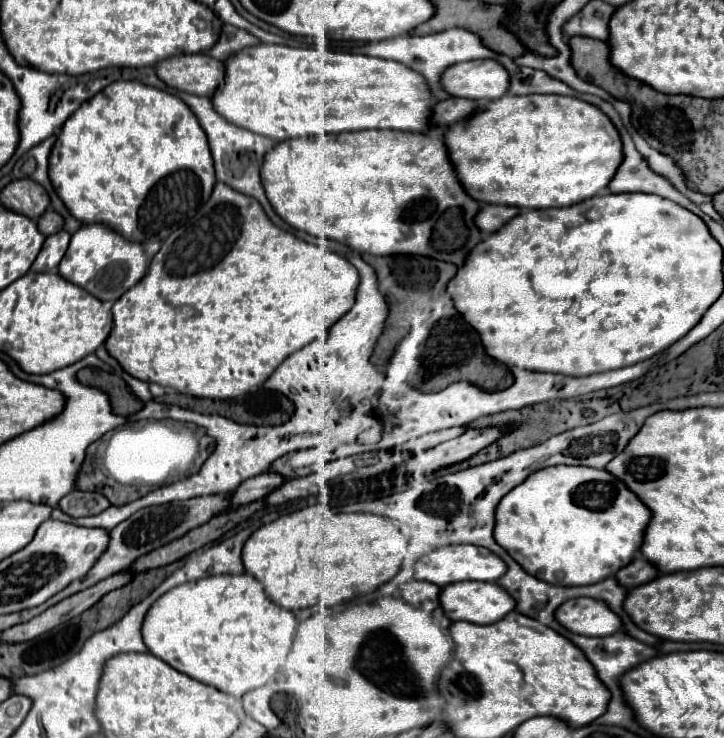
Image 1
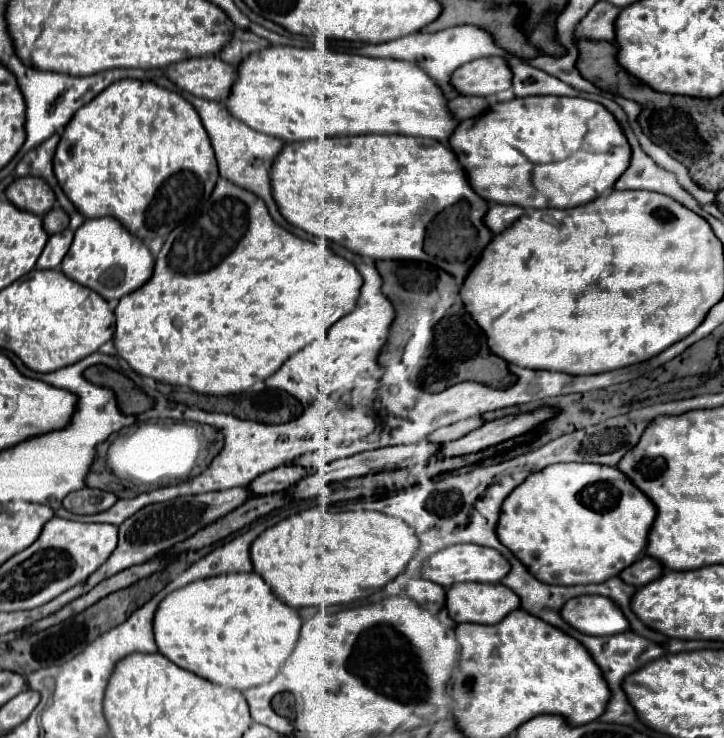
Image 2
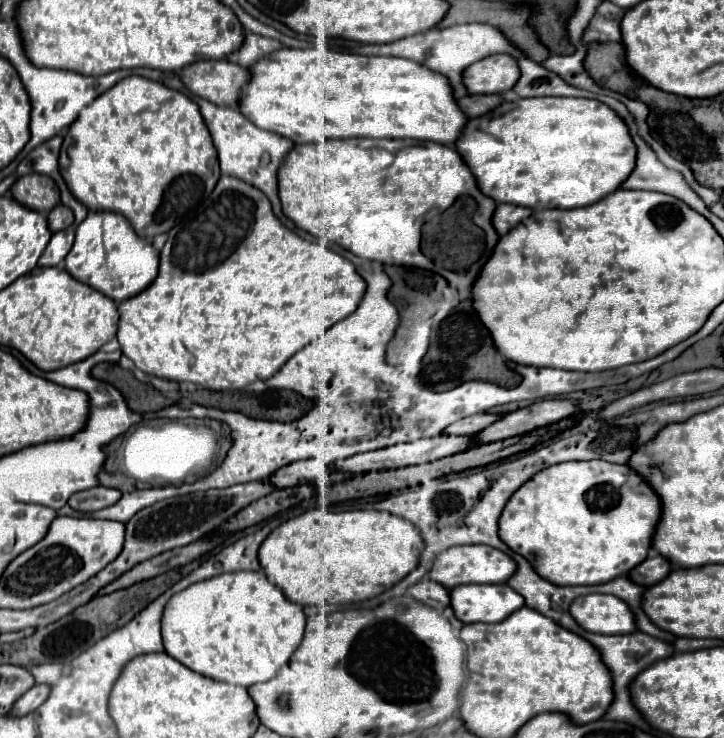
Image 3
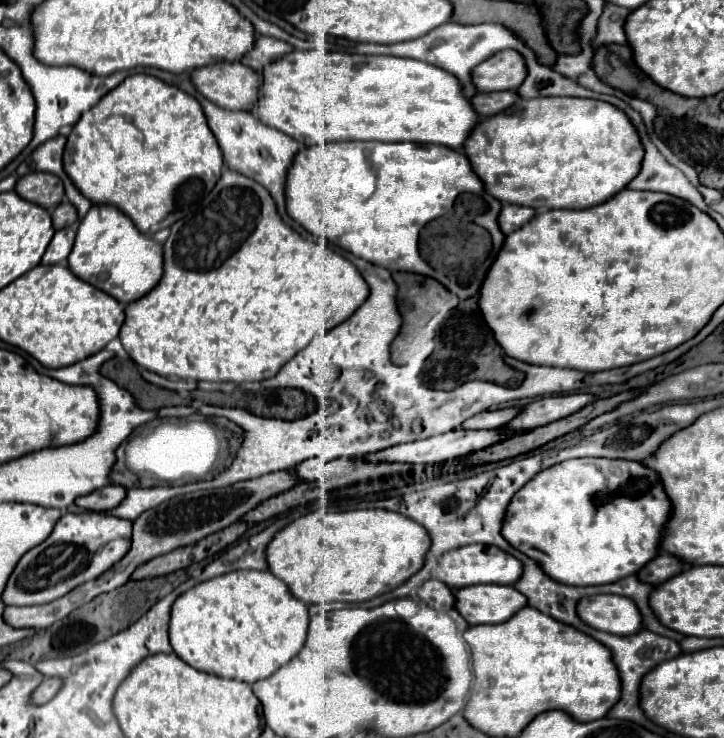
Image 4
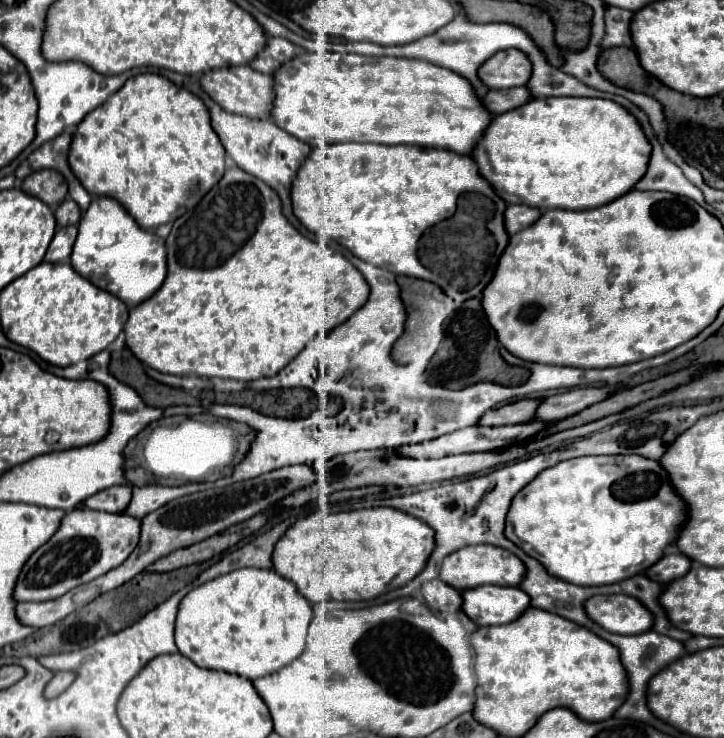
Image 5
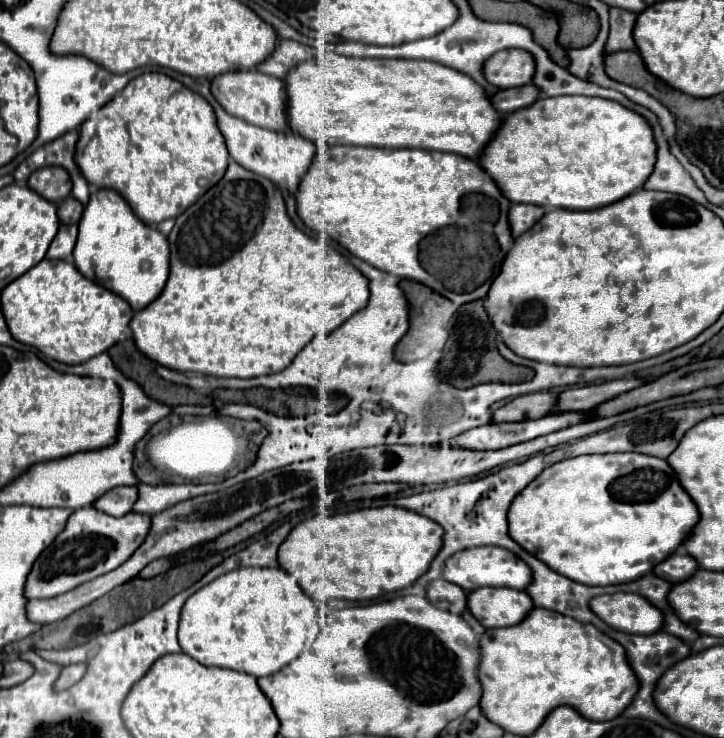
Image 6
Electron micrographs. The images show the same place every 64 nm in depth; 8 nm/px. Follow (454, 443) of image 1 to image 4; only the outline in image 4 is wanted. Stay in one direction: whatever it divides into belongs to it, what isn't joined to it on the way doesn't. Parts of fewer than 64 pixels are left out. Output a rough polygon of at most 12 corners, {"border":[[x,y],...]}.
{"border":[[586,392],[544,396],[506,428],[534,430],[566,418],[594,400]]}

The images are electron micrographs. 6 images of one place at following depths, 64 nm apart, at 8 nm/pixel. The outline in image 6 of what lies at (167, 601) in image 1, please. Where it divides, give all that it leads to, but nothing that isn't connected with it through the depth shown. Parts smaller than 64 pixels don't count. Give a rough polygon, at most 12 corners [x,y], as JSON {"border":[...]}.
{"border":[[238,568],[180,614],[204,666],[268,676],[316,602],[282,568]]}

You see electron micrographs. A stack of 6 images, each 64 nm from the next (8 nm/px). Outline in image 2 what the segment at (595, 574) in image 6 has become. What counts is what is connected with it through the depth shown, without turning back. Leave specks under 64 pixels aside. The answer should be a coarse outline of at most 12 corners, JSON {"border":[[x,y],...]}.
{"border":[[552,464],[498,540],[546,584],[598,584],[648,544],[654,502],[616,466]]}

